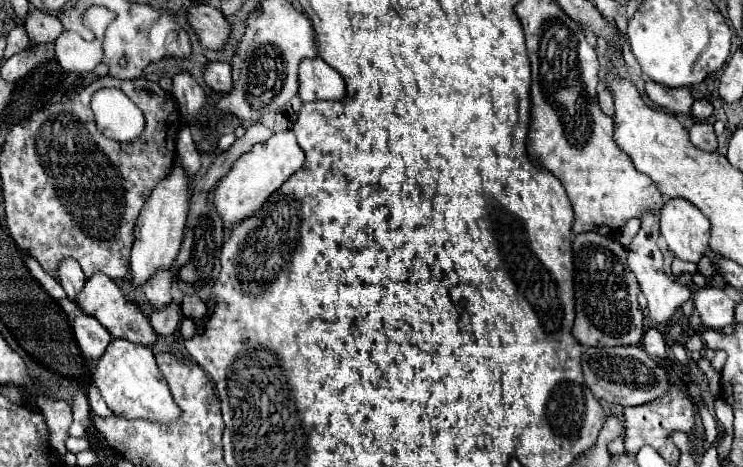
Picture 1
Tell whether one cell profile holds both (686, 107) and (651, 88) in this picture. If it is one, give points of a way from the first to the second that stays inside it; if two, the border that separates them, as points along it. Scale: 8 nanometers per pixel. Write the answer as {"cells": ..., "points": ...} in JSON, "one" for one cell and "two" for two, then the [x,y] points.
{"cells":"one","points":[[685,107]]}

